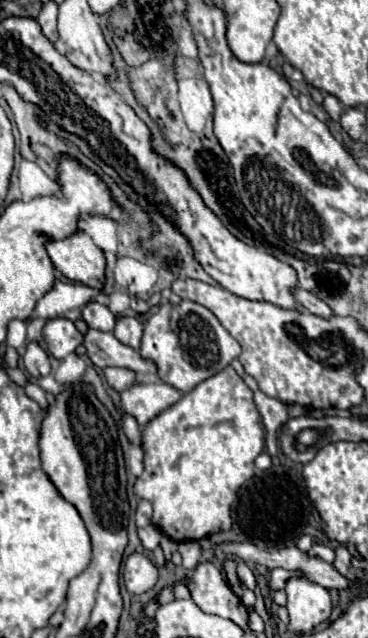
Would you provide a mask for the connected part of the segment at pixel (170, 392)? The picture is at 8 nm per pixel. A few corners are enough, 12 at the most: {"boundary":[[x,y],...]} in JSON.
{"boundary":[[164,381],[136,383],[120,393],[122,409],[140,425],[178,401]]}

